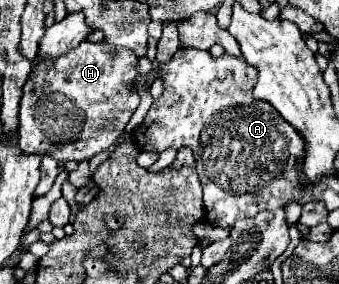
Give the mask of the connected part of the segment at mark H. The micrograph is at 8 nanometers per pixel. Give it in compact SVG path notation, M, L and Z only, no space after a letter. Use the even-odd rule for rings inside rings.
M82 41L76 49L68 51L66 55L62 55L62 57L56 61L56 67L46 73L46 77L48 77L48 79L42 81L42 67L36 67L36 69L30 73L30 77L28 77L26 85L24 85L24 95L22 95L22 101L20 101L20 143L18 143L20 149L22 149L22 153L40 153L40 155L50 153L56 161L84 161L84 159L90 159L92 155L96 155L96 153L104 151L106 147L110 147L110 145L124 133L124 127L126 127L128 119L132 117L132 113L136 111L136 107L138 107L138 103L140 103L140 97L138 97L136 87L134 87L134 79L138 77L138 57L136 57L134 51L130 51L130 49L114 49L114 45L110 45L110 43L108 43L108 49L106 49L106 47L100 45L100 43ZM104 99L108 99L108 109L94 109L94 107L96 107L100 101L104 101Z

